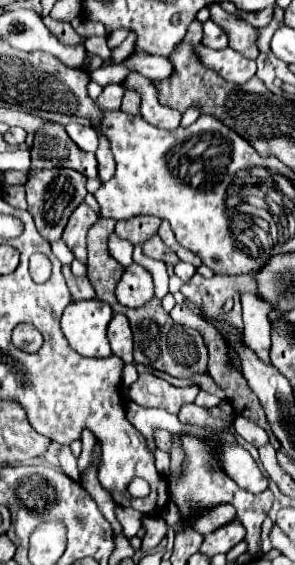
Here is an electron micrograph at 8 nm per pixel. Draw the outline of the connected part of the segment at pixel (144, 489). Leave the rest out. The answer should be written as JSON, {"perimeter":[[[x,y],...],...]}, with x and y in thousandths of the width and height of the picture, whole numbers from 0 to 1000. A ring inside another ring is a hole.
{"perimeter":[[[454,846],[431,865],[451,881],[485,881],[505,874],[508,860],[498,851],[478,846]]]}

